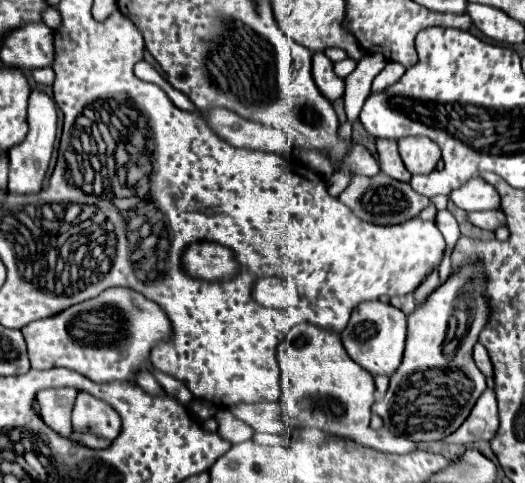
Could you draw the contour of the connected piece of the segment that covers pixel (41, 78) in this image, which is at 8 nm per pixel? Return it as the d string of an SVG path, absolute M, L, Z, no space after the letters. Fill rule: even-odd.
M46 66L46 68L36 68L36 70L32 72L32 76L34 76L36 82L46 84L46 86L50 86L50 84L54 82L54 70L52 70L50 66Z

